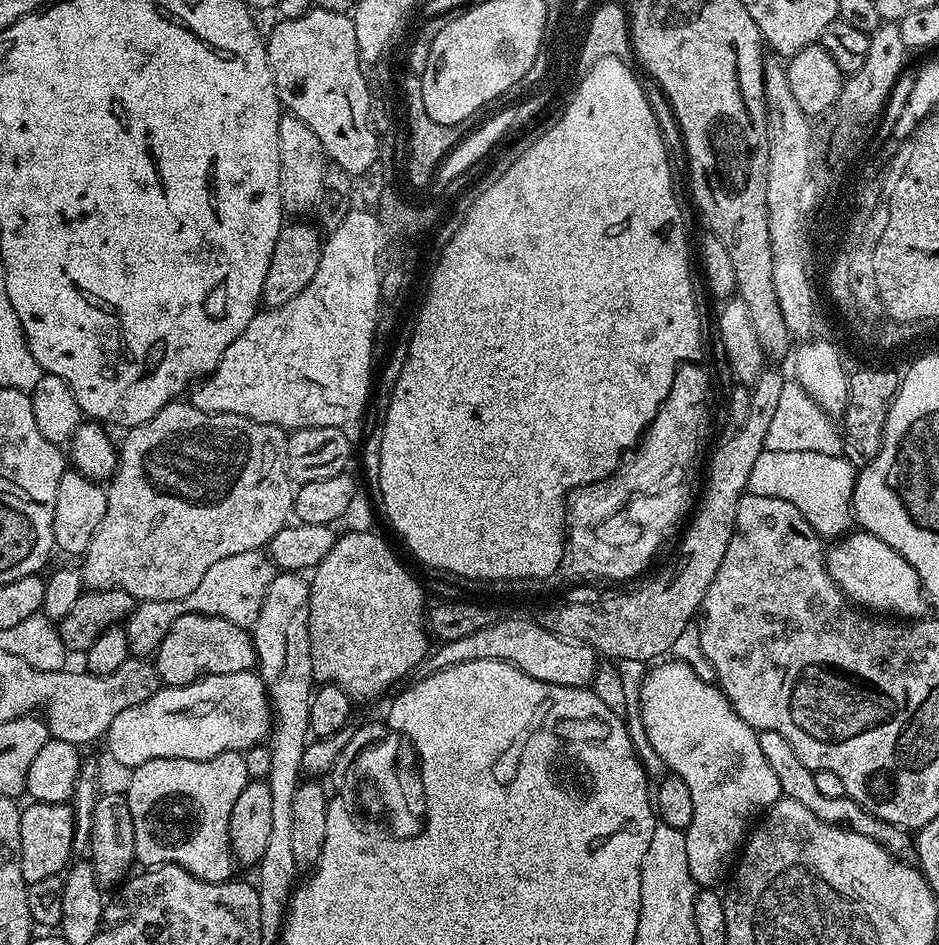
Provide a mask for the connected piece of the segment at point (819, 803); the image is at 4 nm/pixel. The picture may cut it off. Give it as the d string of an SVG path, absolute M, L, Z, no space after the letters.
M761 732L758 735L758 746L762 746L762 754L766 757L766 762L770 762L770 770L774 770L781 793L787 799L802 802L802 806L806 806L806 810L813 812L822 822L841 825L851 832L860 832L866 838L878 841L881 846L893 854L904 854L907 848L909 851L910 840L909 837L908 840L904 837L907 836L905 829L882 822L876 816L871 816L866 809L858 806L858 802L854 802L848 796L825 798L819 792L817 784L814 783L812 769L804 765L802 758L798 758L798 754L794 754L794 746L790 746L790 742L786 742L786 738L782 738L782 734Z

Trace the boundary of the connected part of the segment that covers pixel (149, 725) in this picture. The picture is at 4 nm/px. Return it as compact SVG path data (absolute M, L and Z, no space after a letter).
M255 671L201 676L193 684L181 688L162 686L146 702L122 710L108 727L106 752L131 769L154 758L209 760L223 752L243 753L244 749L267 741L272 729L272 707L263 680Z

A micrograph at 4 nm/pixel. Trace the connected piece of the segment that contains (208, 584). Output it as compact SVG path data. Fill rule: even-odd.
M257 550L247 552L246 554L234 554L230 558L222 558L220 562L214 562L214 566L210 566L210 570L206 570L206 574L202 577L202 582L198 582L198 586L194 586L194 590L186 598L181 600L142 600L137 603L132 610L132 615L126 621L128 629L128 650L133 657L148 658L156 651L156 647L162 642L162 638L166 638L166 630L170 630L170 626L178 618L182 618L182 614L187 612L200 612L203 616L217 616L218 618L226 618L230 622L234 622L240 628L251 629L262 610L263 600L266 598L267 588L277 576L278 569L263 551Z

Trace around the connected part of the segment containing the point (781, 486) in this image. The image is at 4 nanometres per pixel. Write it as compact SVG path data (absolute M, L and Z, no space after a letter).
M765 450L758 454L754 462L754 470L750 470L750 482L748 492L762 494L766 498L782 498L782 502L790 502L814 526L814 530L822 538L839 538L853 527L854 517L852 514L852 495L856 485L857 465L848 461L844 455L831 456L830 454L811 453L803 451L779 451Z

